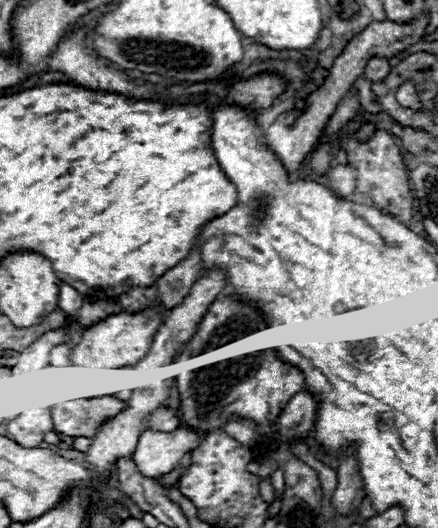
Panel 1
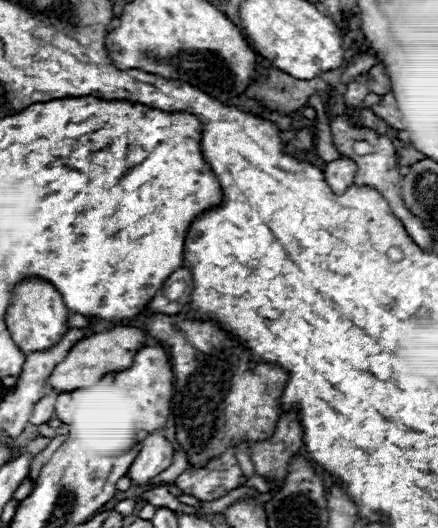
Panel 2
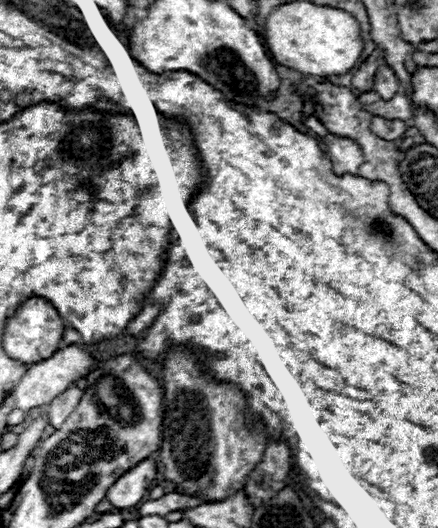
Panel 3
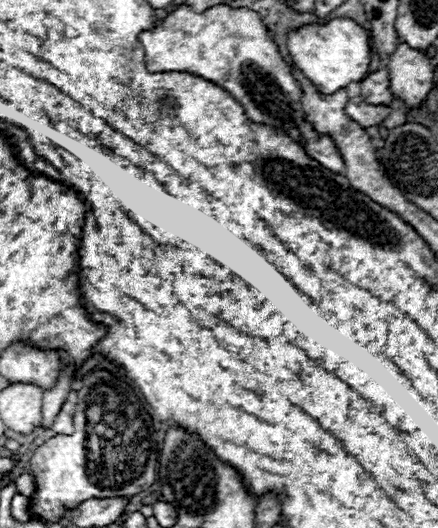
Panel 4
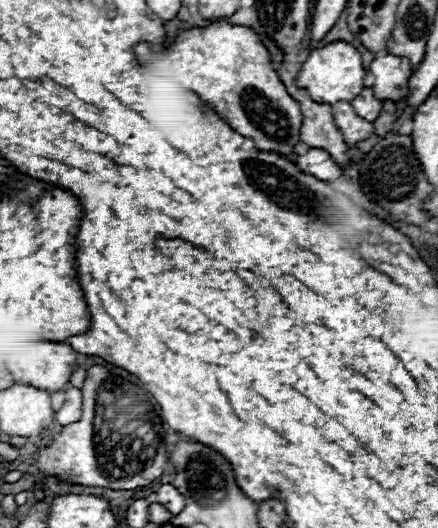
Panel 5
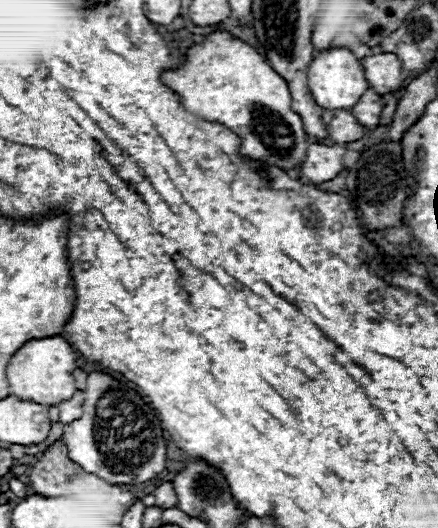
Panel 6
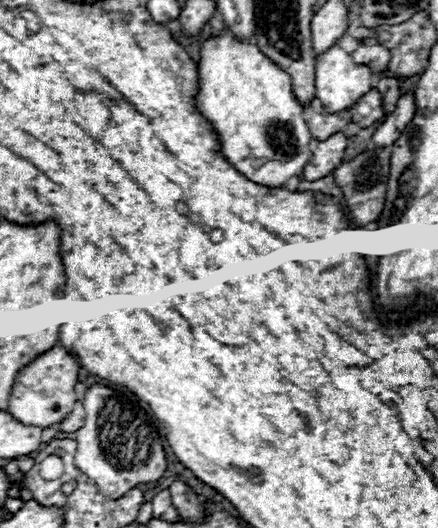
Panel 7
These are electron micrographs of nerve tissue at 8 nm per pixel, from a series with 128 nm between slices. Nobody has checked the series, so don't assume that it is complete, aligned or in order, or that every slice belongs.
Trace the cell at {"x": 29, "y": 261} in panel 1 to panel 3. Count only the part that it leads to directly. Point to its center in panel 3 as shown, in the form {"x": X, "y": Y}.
{"x": 34, "y": 332}

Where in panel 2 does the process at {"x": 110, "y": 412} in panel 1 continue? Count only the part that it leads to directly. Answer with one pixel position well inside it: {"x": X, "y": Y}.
{"x": 67, "y": 407}

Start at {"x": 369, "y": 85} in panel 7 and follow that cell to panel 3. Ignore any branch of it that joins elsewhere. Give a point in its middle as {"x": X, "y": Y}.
{"x": 315, "y": 41}

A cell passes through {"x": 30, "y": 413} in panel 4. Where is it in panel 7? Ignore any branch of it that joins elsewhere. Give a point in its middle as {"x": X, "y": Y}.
{"x": 8, "y": 439}

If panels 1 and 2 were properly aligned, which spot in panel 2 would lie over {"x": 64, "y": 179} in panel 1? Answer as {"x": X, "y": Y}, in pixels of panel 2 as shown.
{"x": 66, "y": 186}

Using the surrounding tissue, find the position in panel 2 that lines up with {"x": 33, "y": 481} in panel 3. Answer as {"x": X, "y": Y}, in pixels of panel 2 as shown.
{"x": 46, "y": 474}

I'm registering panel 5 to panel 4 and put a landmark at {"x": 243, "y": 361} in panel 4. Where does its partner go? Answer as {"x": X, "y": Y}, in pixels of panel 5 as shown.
{"x": 250, "y": 352}

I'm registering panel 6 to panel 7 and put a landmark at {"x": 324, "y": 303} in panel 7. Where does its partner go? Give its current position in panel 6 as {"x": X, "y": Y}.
{"x": 321, "y": 290}

